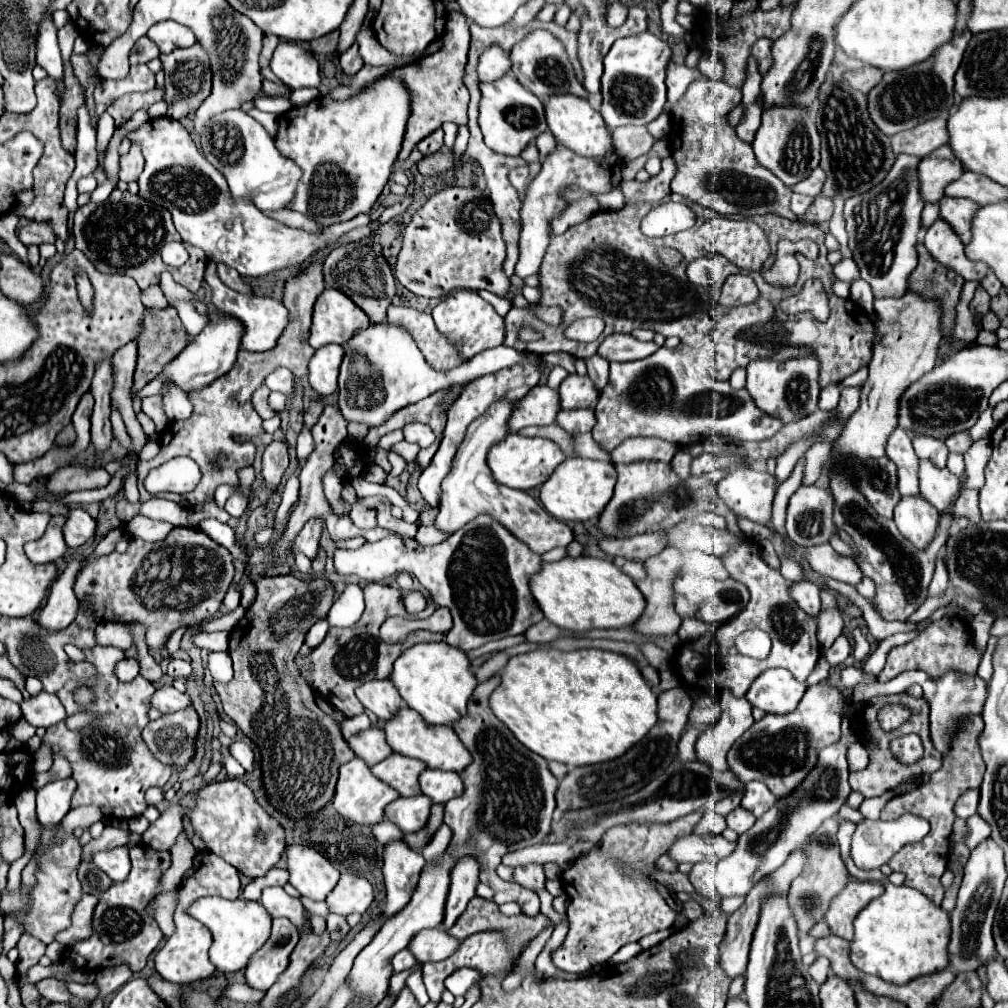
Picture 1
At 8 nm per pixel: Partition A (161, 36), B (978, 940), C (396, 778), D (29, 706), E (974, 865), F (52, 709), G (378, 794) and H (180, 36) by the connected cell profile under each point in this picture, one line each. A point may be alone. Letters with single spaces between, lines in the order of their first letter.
A H
B E
C
D F
G

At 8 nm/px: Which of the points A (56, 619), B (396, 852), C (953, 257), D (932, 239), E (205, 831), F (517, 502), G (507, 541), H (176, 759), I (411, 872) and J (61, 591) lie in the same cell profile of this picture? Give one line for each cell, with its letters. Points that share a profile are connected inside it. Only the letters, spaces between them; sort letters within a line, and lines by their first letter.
A J
B I
C D
E
F
G
H

